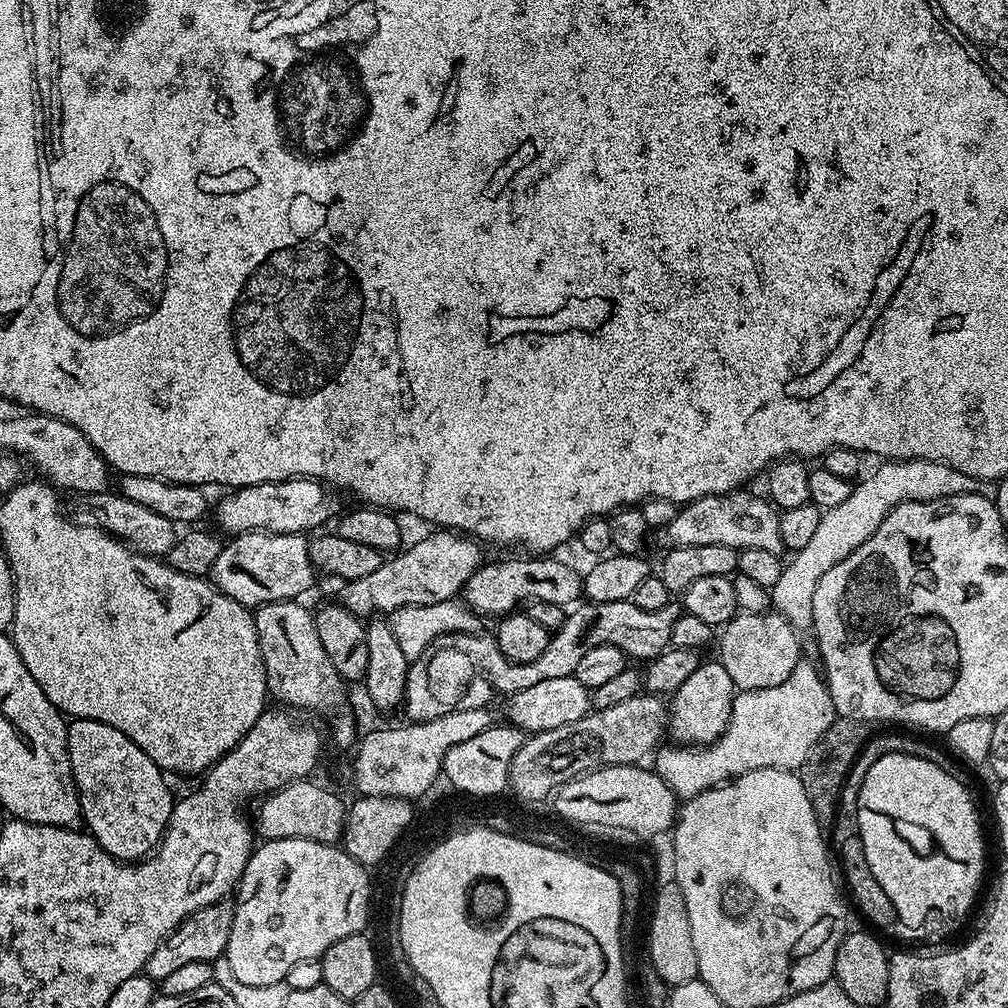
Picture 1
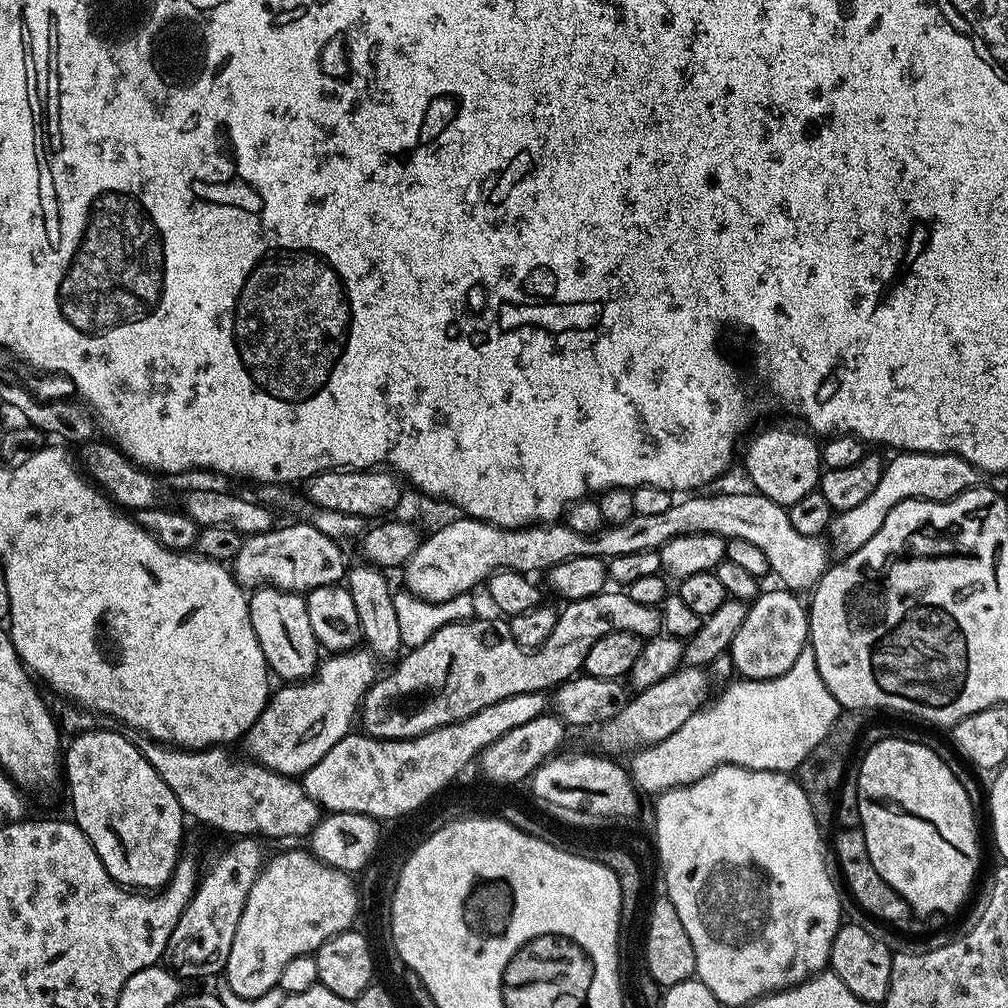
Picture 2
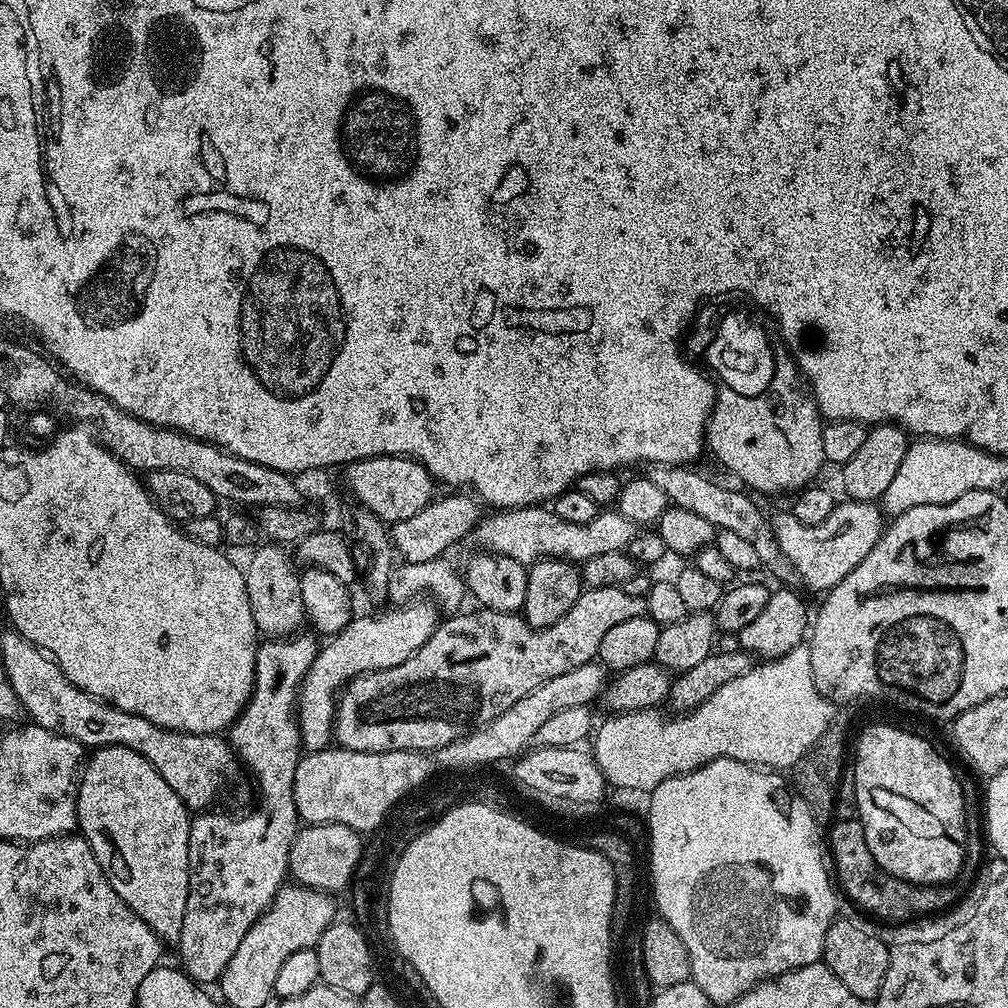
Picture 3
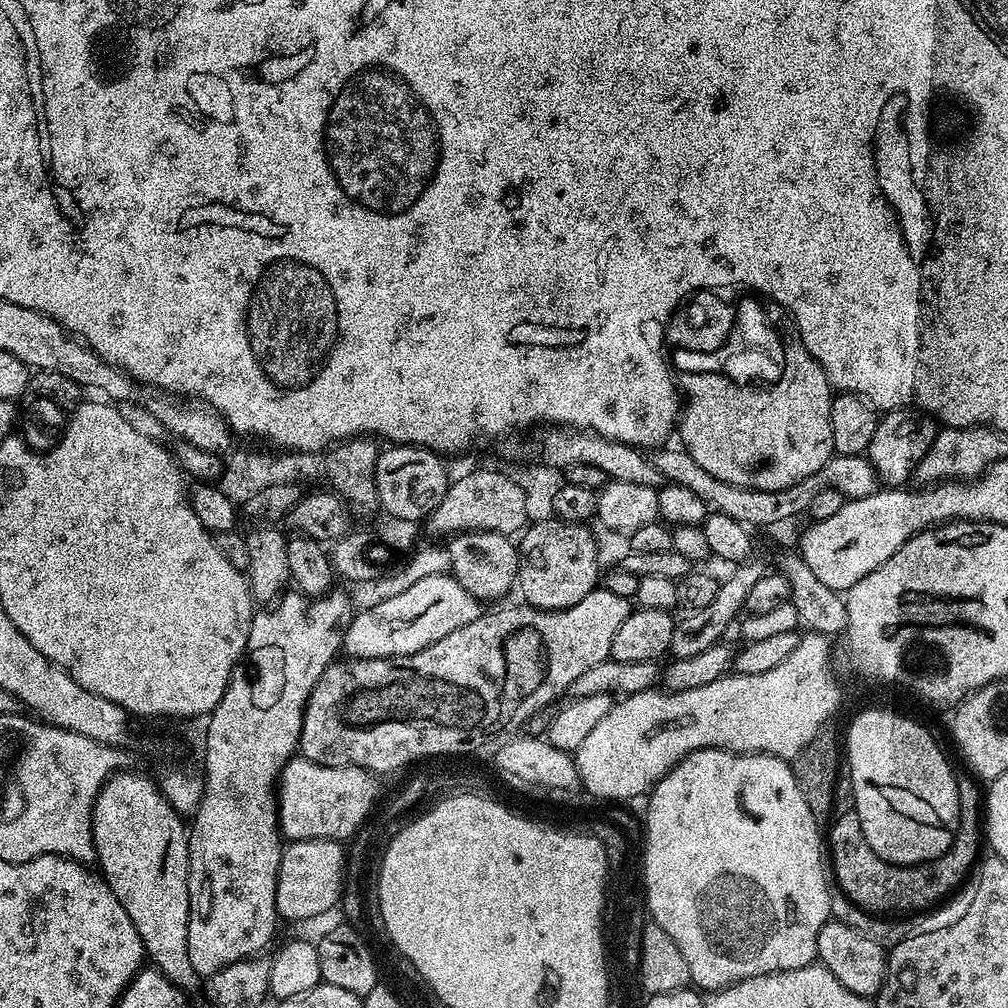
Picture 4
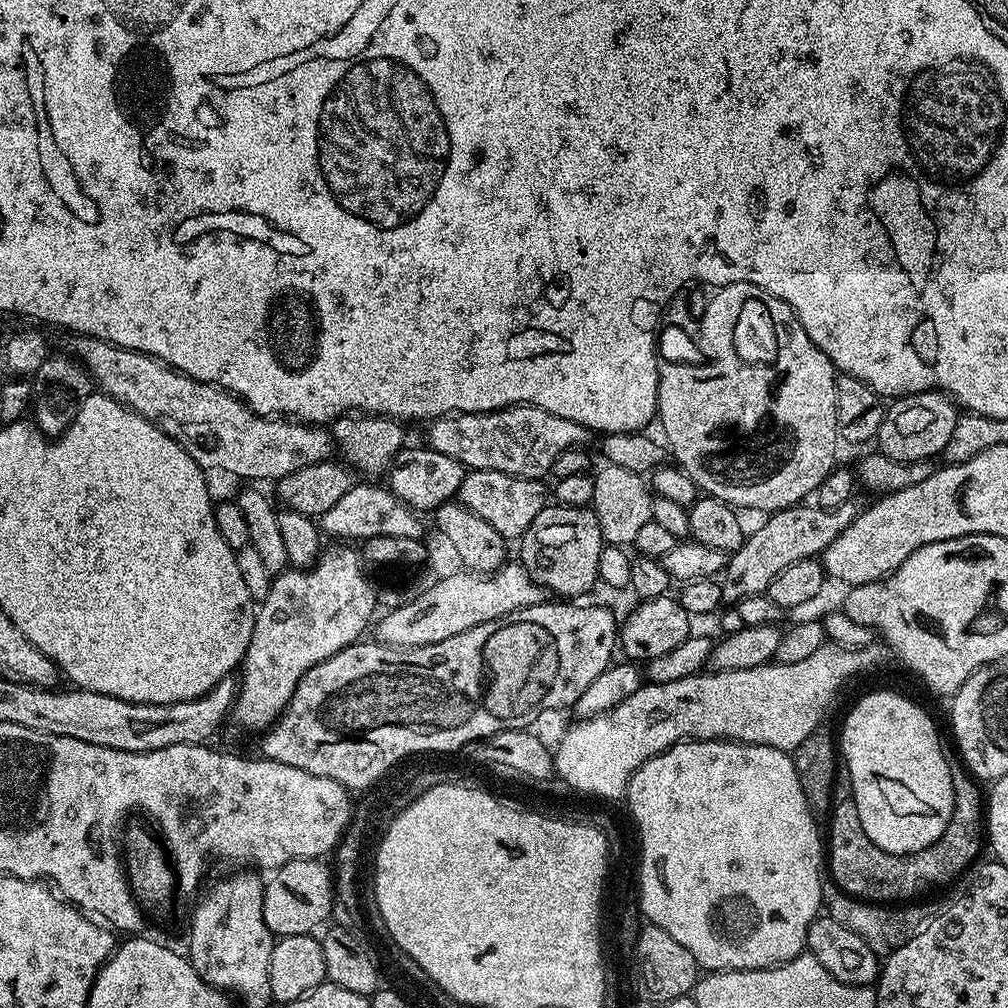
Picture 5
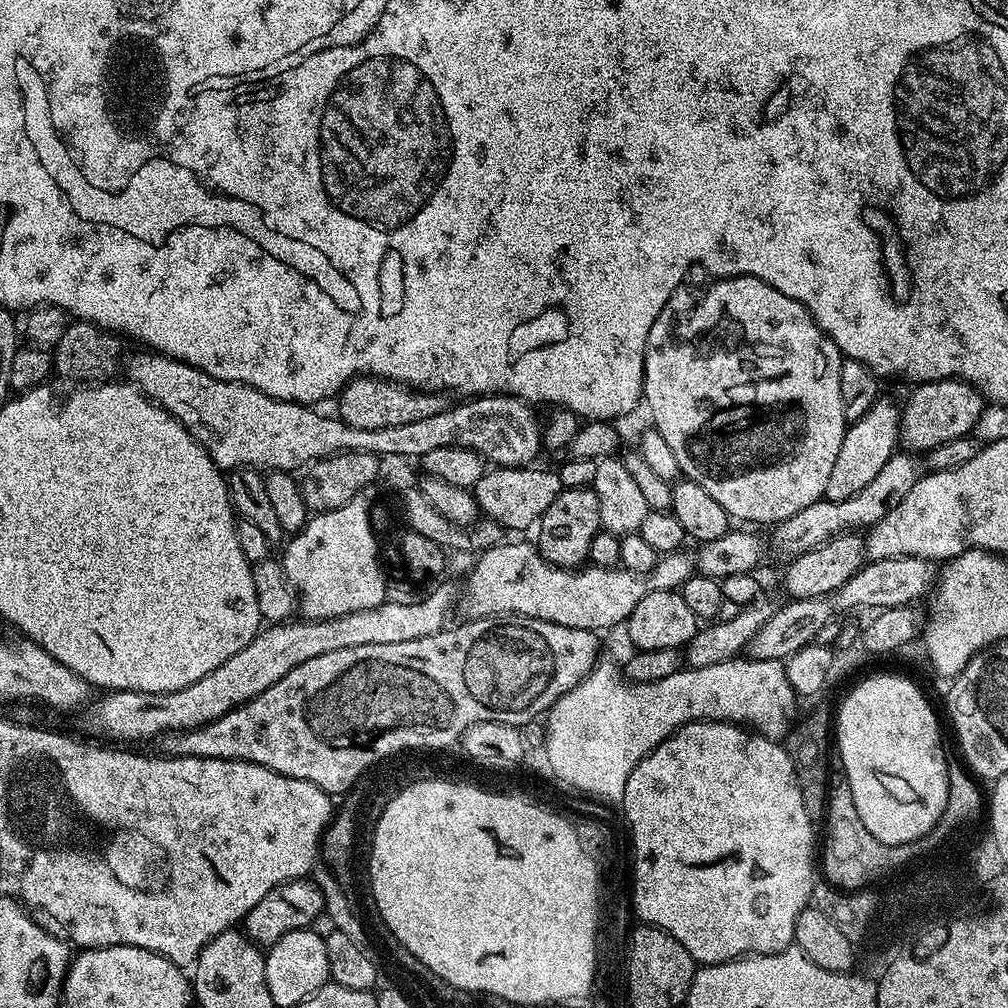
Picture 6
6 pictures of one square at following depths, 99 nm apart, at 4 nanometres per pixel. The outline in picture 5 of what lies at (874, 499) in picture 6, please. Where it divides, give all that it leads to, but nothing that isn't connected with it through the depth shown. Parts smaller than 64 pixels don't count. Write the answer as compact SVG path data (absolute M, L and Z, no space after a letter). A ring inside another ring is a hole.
M853 498L842 502L837 508L821 508L811 506L797 506L784 508L781 512L769 515L768 520L761 528L756 528L744 537L744 545L731 553L726 560L726 577L722 587L724 589L723 603L728 606L735 605L737 600L744 600L747 596L758 596L767 593L770 582L799 560L811 560L819 557L824 548L831 542L851 520L858 518L862 511L859 499Z

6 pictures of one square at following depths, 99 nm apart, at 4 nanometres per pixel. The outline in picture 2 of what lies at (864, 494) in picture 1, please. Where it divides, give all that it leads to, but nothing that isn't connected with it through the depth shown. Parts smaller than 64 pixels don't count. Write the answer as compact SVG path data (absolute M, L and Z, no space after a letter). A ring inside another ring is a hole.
M901 451L892 461L883 465L883 472L878 484L858 506L845 512L837 512L832 517L826 536L830 548L837 557L849 556L858 546L866 546L874 534L878 534L878 526L886 522L886 514L898 502L907 500L952 500L968 488L977 487L981 483L982 473L966 458L956 456L953 452L906 452Z

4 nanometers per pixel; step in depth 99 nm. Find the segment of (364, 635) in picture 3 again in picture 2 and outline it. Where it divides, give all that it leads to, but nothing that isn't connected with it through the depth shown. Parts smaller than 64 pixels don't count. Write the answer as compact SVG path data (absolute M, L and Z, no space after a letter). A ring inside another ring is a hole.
M367 650L338 652L321 659L315 673L307 680L285 683L280 686L284 688L278 689L277 692L275 689L269 695L268 704L262 710L262 714L254 722L247 736L243 737L242 744L248 747L247 755L255 763L278 773L279 776L303 777L304 773L318 766L318 762L322 762L322 758L329 750L334 750L334 746L338 746L338 742L342 742L344 736L353 731L364 695L378 679L376 667L376 657Z

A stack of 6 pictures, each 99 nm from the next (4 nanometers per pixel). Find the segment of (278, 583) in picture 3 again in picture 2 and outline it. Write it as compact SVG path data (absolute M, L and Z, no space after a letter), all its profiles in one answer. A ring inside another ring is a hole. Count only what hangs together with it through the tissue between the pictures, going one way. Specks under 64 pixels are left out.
M257 588L249 595L250 626L254 626L254 634L258 638L258 646L262 646L262 654L266 658L269 669L281 676L284 682L307 680L315 673L321 659L320 643L314 638L314 629L310 627L310 610L308 601L299 592L283 592L281 588Z

